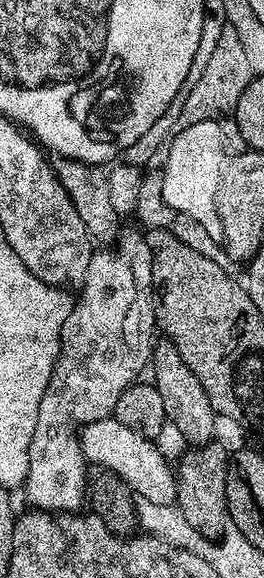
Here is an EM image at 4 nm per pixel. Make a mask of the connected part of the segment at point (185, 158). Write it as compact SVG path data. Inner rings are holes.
M195 120L186 125L179 134L179 145L170 145L170 158L162 176L162 203L191 218L209 232L211 239L219 242L223 239L224 228L216 212L215 202L223 164L221 160L205 159L209 153L221 148L221 124L216 120Z

